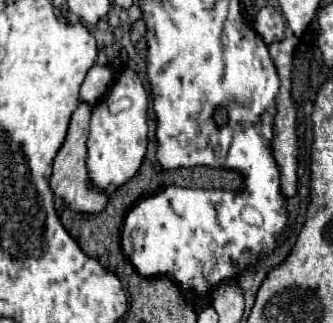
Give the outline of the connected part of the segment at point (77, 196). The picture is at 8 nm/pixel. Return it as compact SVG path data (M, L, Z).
M80 102L78 108L72 114L70 120L70 128L66 134L66 140L62 144L62 148L58 150L56 158L54 158L54 172L50 178L50 186L54 190L56 196L64 198L72 210L76 212L86 212L86 214L94 214L94 212L102 212L106 208L108 202L108 194L102 190L96 190L88 178L88 168L86 168L86 140L88 140L88 124L90 124L90 116L92 116L92 106L88 102Z

